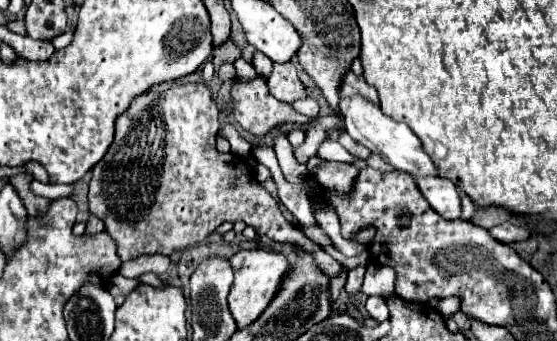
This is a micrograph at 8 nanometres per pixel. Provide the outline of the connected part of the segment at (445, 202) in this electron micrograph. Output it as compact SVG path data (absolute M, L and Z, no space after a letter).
M428 176L416 180L418 190L428 200L428 204L446 220L460 218L460 196L452 180L440 176Z

